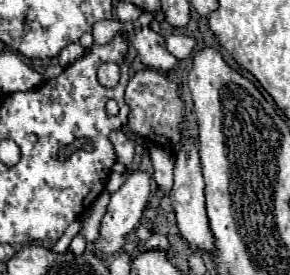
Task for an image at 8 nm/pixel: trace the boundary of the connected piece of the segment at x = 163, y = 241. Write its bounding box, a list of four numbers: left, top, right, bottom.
[138,232,172,256]

